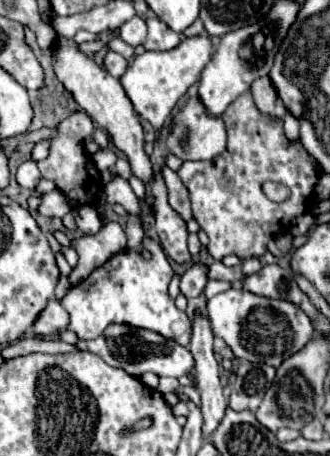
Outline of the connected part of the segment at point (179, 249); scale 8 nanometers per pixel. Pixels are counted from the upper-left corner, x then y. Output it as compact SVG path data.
M161 172L153 174L149 184L149 192L153 196L153 214L155 214L155 228L161 240L161 248L169 258L177 264L187 264L191 254L187 250L187 222L169 206L167 202L167 186Z

